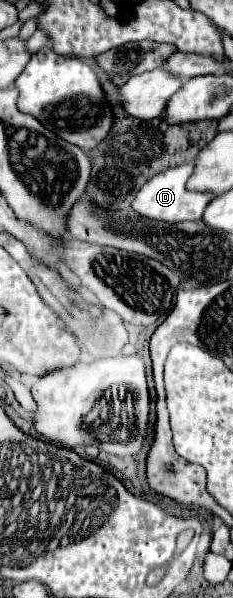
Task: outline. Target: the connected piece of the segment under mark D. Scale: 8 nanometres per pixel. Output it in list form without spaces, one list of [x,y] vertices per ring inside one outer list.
[[[185,163],[173,169],[167,169],[159,175],[155,175],[153,179],[149,179],[137,193],[135,201],[133,201],[133,209],[143,215],[143,217],[151,217],[151,219],[163,219],[163,221],[197,221],[203,217],[207,205],[215,199],[215,193],[205,191],[189,191],[187,189],[187,181],[191,177],[195,169],[195,163]]]

